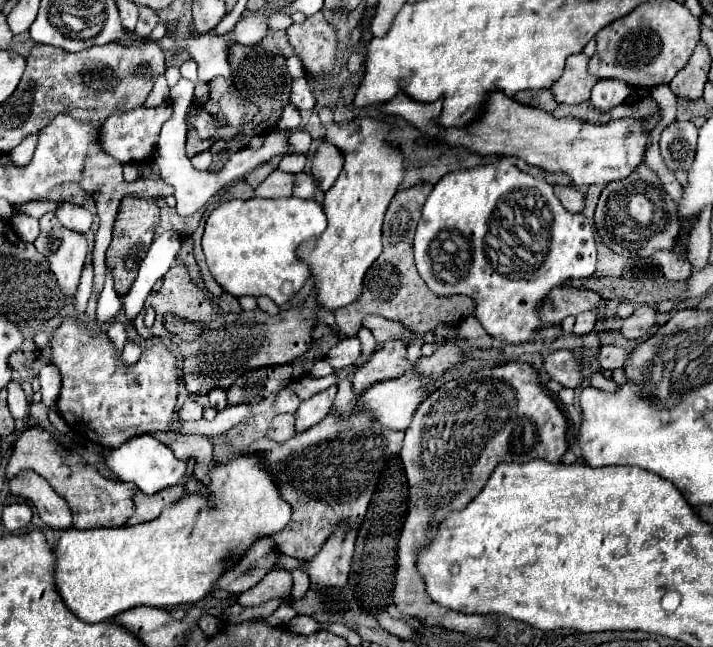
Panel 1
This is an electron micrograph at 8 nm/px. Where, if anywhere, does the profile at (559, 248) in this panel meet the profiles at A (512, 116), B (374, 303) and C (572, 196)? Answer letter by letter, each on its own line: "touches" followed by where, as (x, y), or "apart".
A: touches (508, 155)
B: touches (417, 269)
C: touches (562, 204)

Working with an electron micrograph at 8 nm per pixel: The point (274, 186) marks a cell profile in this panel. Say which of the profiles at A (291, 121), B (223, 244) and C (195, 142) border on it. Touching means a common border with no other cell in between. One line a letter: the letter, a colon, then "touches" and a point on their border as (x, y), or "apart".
A: apart
B: touches (272, 198)
C: apart

